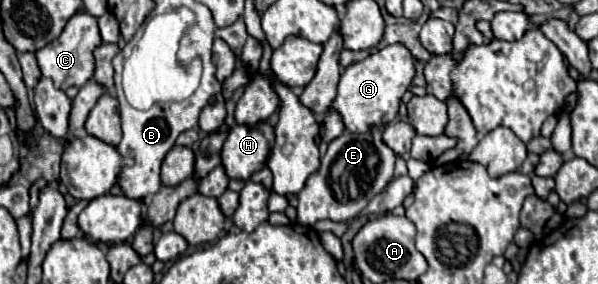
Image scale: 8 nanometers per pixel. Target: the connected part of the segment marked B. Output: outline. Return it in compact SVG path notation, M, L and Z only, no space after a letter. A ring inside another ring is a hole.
M141 29L135 33L135 37L115 55L113 59L113 67L115 67L115 89L117 89L117 99L119 99L119 111L121 111L121 127L123 127L123 139L121 143L117 145L117 151L123 155L125 159L125 165L121 169L121 177L119 177L119 185L123 189L123 193L131 199L145 199L147 195L155 195L159 189L161 189L161 179L159 179L159 169L161 169L161 163L163 163L163 157L167 155L167 151L175 145L175 139L179 137L179 133L187 131L187 129L193 129L197 125L197 119L199 119L199 113L201 109L205 107L205 101L209 101L209 97L217 95L219 93L219 87L221 83L215 79L213 73L203 73L201 75L201 85L199 89L185 101L181 103L173 103L173 109L163 109L159 107L157 113L153 115L147 115L145 111L137 111L133 109L127 101L125 101L125 95L123 95L123 89L121 89L121 69L123 69L123 63L127 59L127 55L133 51L133 47L137 45L137 39L141 37Z

